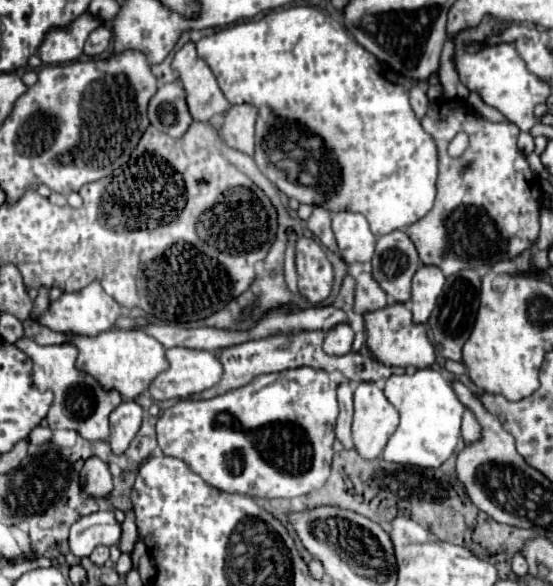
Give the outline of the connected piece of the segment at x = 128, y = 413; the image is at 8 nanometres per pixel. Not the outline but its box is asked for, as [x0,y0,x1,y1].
[109,401,143,455]

